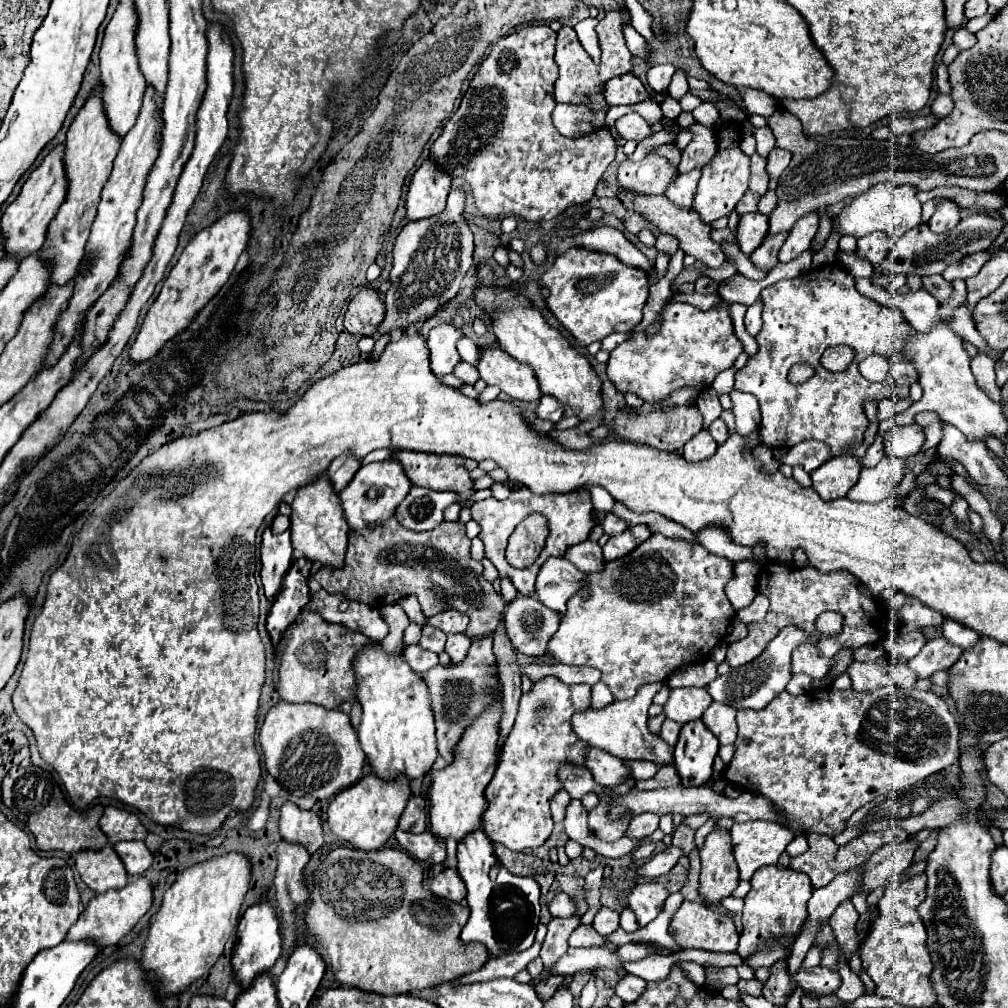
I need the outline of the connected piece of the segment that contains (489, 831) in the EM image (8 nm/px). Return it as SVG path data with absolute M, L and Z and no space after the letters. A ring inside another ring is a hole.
M546 676L538 682L534 682L530 692L522 694L514 728L510 730L508 738L502 744L502 756L500 756L496 774L484 792L484 796L488 800L488 808L482 814L482 826L484 826L486 836L492 842L500 842L514 852L522 852L528 848L538 848L548 840L548 836L552 834L552 826L554 826L552 816L550 816L550 800L562 790L558 770L562 764L584 766L586 754L588 754L588 744L582 742L572 730L572 716L578 712L590 710L590 708L592 708L592 704L590 704L590 686L588 684L568 686L554 676Z

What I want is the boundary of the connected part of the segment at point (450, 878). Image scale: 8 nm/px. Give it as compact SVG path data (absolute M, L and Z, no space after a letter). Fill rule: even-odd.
M444 868L440 874L436 874L430 882L430 890L436 896L448 898L448 900L454 900L454 902L464 902L464 898L466 898L464 882L456 874L456 868Z

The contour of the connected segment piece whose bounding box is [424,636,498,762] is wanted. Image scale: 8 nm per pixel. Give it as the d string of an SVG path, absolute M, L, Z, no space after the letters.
M480 636L472 640L470 652L464 658L462 664L452 664L448 668L436 666L424 674L430 696L432 696L432 710L436 716L436 744L438 744L438 754L446 760L452 762L452 746L460 740L462 730L466 730L468 722L472 722L478 712L482 712L492 696L488 696L488 688L494 686L496 680L496 656L492 654L492 638L490 636Z

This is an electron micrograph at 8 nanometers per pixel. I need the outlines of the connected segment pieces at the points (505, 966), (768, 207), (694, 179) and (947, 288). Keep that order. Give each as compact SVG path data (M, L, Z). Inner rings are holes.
M534 942L524 952L502 954L502 956L490 958L478 972L466 974L464 978L458 978L456 982L478 982L478 980L486 982L486 980L492 980L492 978L514 978L516 972L524 970L528 966L528 962L532 962L538 956L540 948L542 948L542 944L540 942Z
M768 190L768 192L761 197L758 204L758 211L764 215L770 215L777 205L778 198L774 190Z
M692 170L688 174L680 174L674 182L668 184L666 188L666 196L676 202L678 206L686 206L690 208L692 206L692 198L696 194L696 186L698 186L698 180L700 180L700 170Z
M932 276L932 278L922 278L924 290L930 292L938 302L944 302L952 294L952 286L942 278L942 276Z

